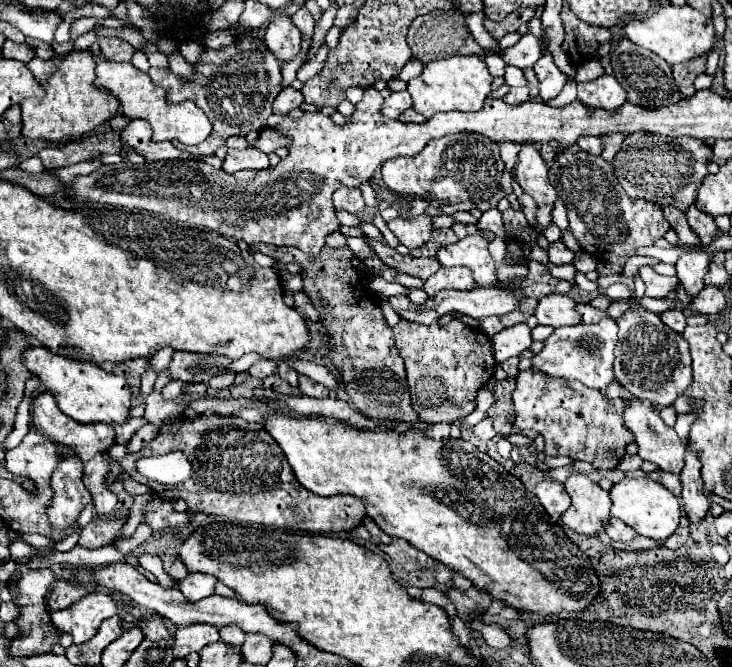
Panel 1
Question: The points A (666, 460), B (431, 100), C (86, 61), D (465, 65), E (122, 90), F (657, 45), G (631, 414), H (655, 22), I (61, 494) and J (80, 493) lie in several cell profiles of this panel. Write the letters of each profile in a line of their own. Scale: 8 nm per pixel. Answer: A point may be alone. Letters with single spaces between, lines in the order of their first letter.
A G
B D
C
E
F H
I J

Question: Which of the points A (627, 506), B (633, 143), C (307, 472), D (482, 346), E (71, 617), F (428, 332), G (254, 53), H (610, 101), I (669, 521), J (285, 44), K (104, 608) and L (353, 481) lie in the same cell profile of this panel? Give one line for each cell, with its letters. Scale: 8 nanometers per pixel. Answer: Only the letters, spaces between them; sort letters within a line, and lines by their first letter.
A I
B
C L
D F
E K
G
H
J

